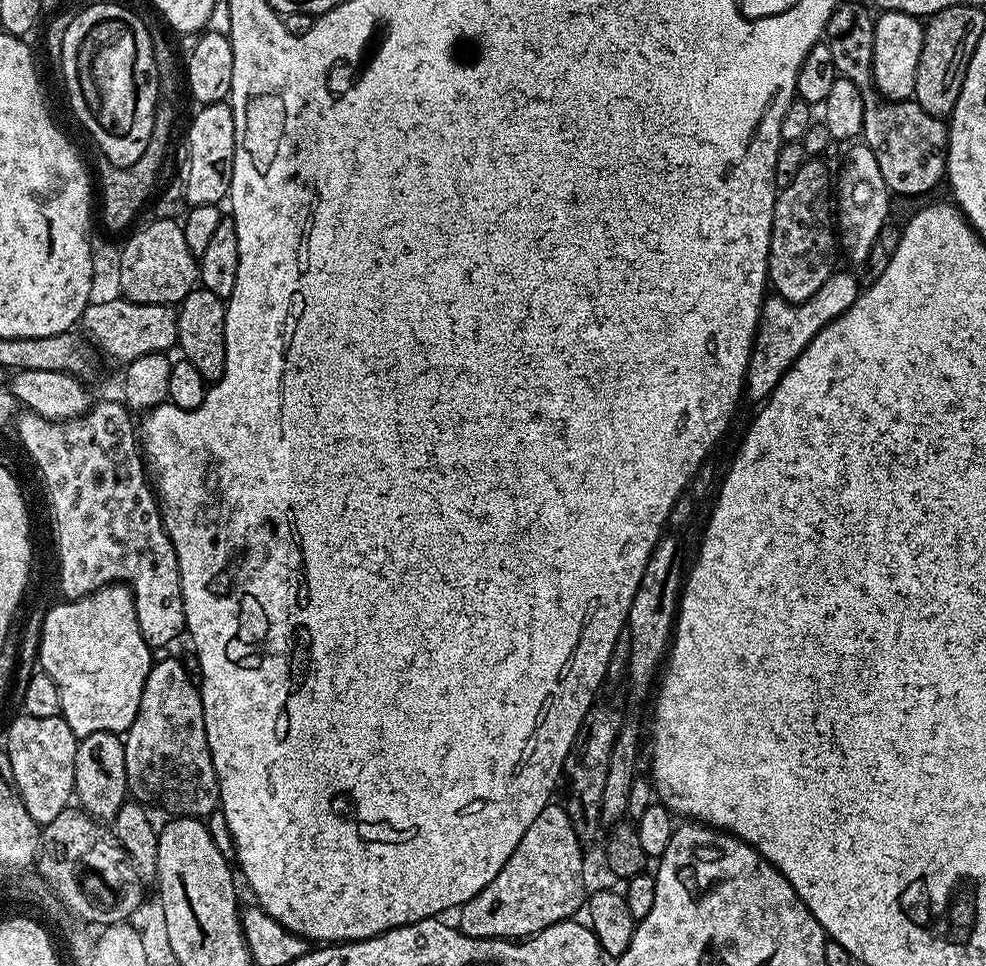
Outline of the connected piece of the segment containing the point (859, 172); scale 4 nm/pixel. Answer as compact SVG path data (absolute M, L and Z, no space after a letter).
M862 142L849 148L851 149L847 152L839 172L836 172L838 244L843 255L845 252L850 261L861 264L867 258L880 230L887 223L888 202L892 198L873 151Z

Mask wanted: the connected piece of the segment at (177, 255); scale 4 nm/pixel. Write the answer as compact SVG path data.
M153 219L141 232L133 231L120 248L123 299L139 304L179 305L198 284L198 260L186 246L186 234L175 220Z

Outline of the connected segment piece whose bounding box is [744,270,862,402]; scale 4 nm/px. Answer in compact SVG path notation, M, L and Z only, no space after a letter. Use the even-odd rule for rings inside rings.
M837 270L809 300L800 304L791 304L781 296L772 294L767 297L760 311L758 326L756 327L756 341L752 344L752 353L748 369L744 375L747 399L763 402L768 395L778 386L778 382L790 370L790 366L810 346L810 342L830 322L834 322L860 296L861 283L855 275Z

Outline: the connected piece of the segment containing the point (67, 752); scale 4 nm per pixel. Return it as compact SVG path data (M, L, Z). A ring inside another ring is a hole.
M60 715L54 718L17 716L8 730L8 742L4 744L4 749L26 810L36 824L43 826L58 818L71 803L75 791L79 739Z

